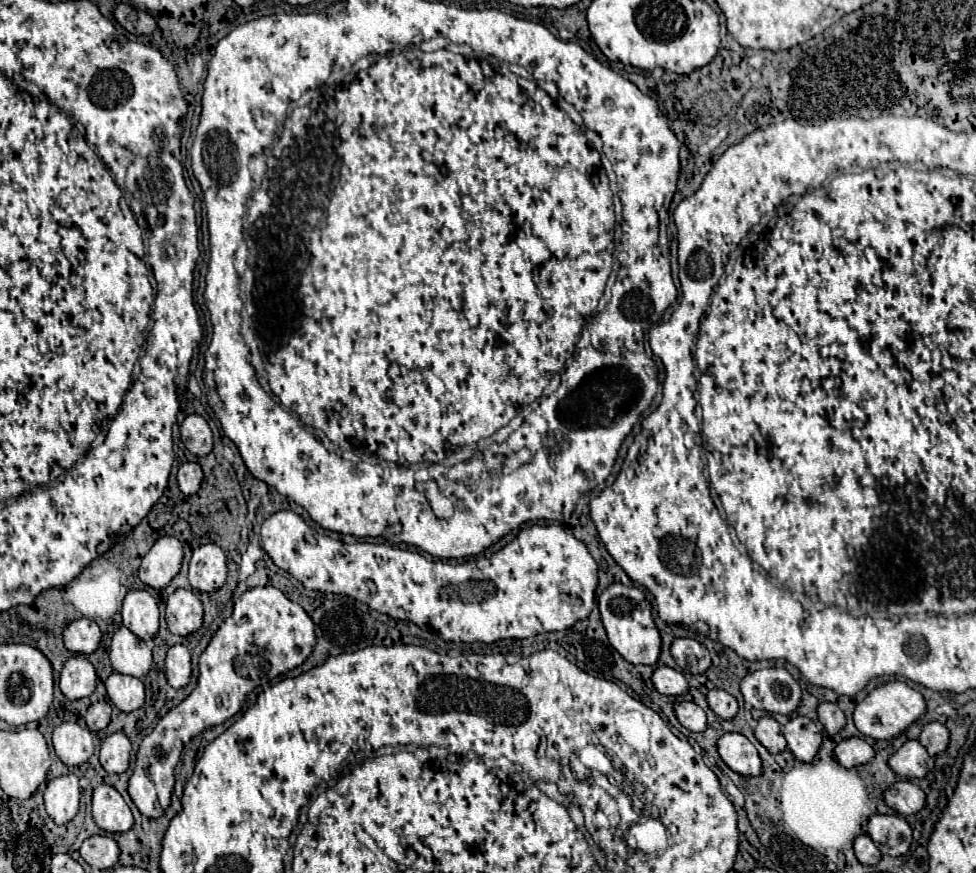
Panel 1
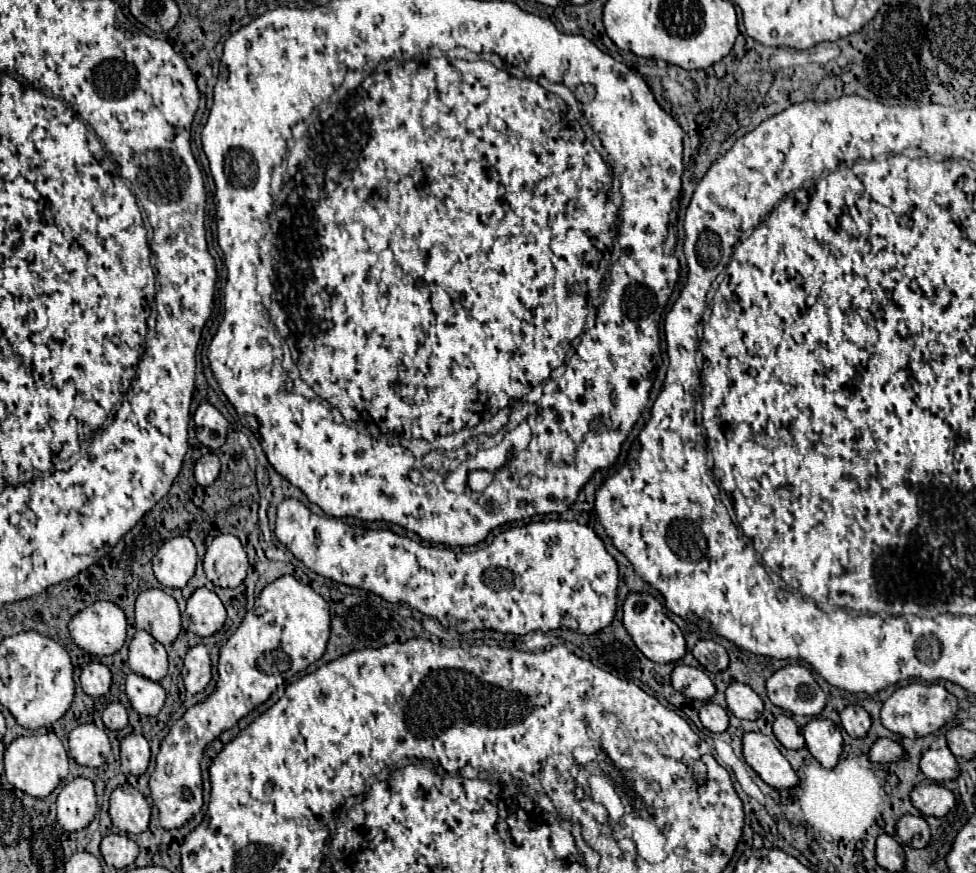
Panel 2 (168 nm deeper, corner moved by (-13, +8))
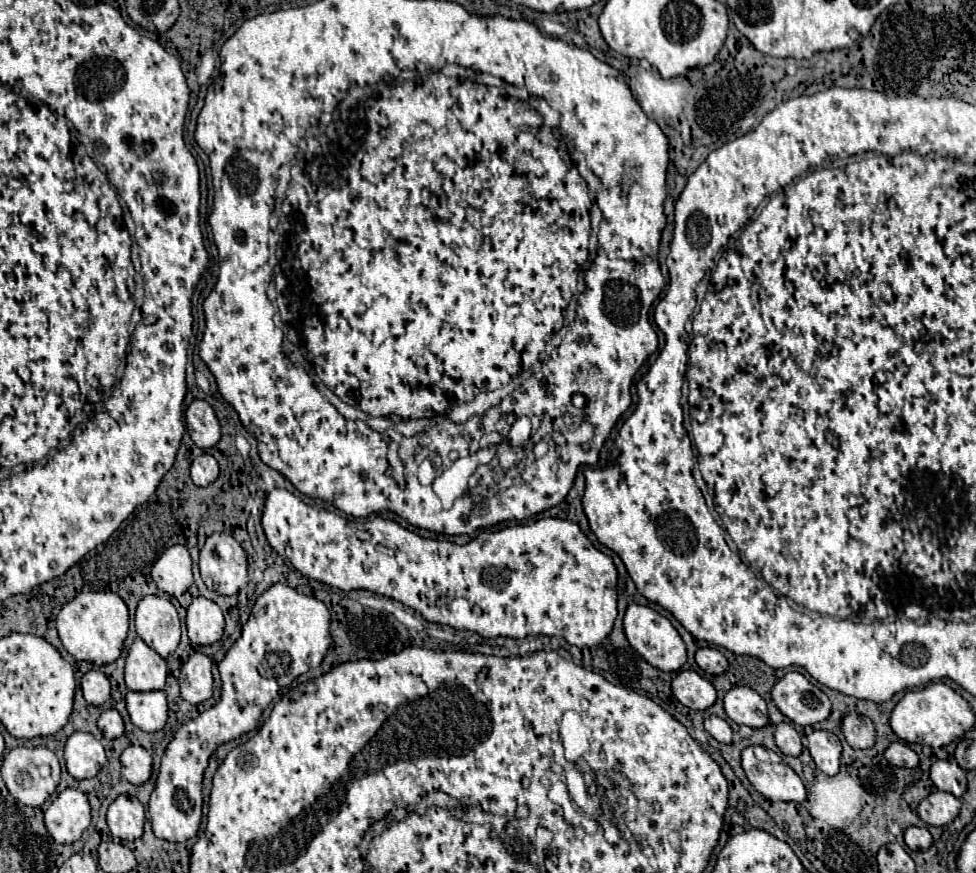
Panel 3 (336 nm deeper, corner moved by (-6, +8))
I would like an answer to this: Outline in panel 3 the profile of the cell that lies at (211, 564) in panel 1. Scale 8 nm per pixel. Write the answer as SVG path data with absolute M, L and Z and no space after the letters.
M227 533L207 537L199 557L201 577L207 589L217 595L235 595L247 587L247 555L243 547Z

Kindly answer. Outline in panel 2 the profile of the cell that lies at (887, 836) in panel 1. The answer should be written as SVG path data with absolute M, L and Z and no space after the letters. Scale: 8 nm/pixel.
M904 815L896 823L896 837L902 845L912 849L922 849L928 845L930 829L922 815Z

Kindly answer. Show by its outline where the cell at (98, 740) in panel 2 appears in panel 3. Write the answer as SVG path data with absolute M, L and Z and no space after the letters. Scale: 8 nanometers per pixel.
M73 733L65 743L65 765L75 779L93 779L105 765L105 751L91 733Z

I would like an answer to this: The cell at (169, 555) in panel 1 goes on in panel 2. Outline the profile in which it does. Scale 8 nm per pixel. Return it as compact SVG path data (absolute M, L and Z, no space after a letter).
M182 535L168 539L152 559L154 575L164 587L182 589L196 571L196 547Z

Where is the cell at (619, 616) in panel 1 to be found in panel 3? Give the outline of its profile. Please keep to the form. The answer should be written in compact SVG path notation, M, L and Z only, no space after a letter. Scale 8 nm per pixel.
M631 603L627 613L625 613L625 619L623 619L623 627L625 627L625 635L631 643L631 647L647 661L651 663L653 667L665 671L665 673L675 673L679 671L685 661L687 661L687 651L685 651L685 643L683 639L679 637L677 629L671 625L671 621L667 617L663 617L661 613L649 609L649 607L643 607L643 605L637 605L637 603Z

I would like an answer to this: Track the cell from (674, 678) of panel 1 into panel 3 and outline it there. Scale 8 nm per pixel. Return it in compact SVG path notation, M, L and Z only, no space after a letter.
M695 671L677 673L671 689L675 697L689 709L709 709L717 699L715 687Z

